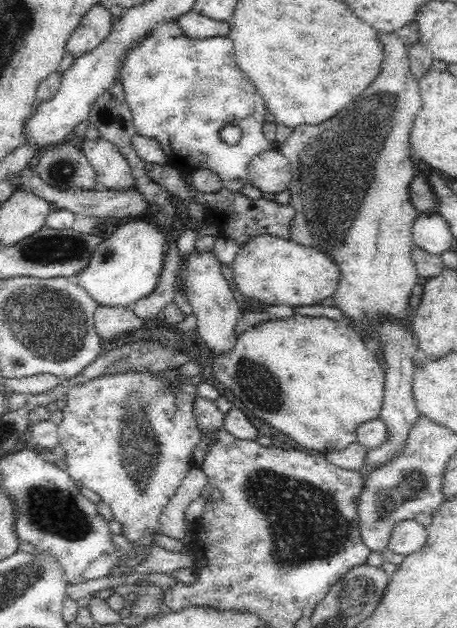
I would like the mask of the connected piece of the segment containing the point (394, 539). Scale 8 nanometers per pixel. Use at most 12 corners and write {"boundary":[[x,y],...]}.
{"boundary":[[415,519],[390,531],[388,550],[413,554],[426,543],[427,531]]}

